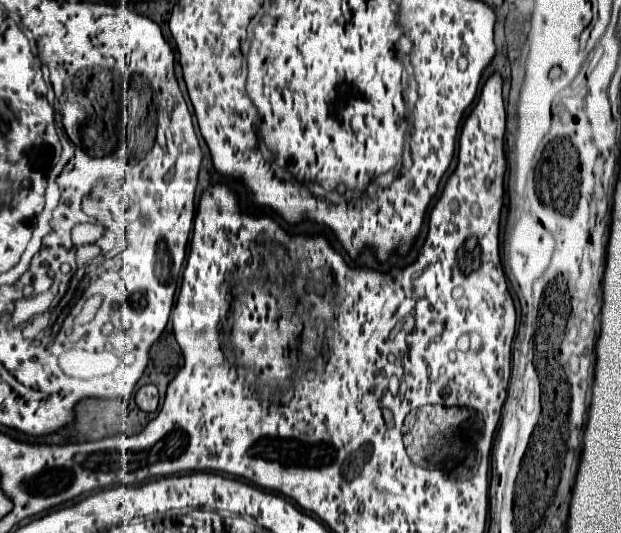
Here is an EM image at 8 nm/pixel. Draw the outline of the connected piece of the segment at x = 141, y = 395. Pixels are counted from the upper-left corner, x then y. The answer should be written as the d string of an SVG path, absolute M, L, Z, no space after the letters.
M146 384L146 386L138 388L134 400L136 400L140 410L154 412L158 408L158 390L156 390L156 386L154 384Z

